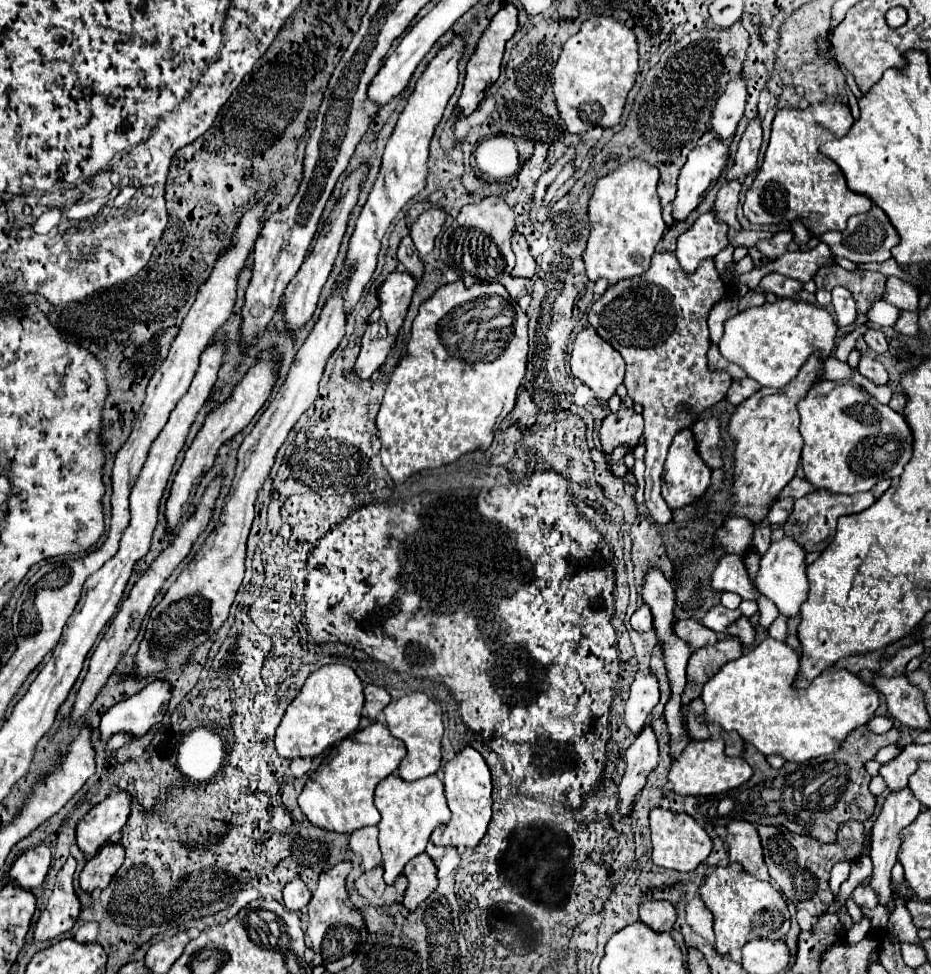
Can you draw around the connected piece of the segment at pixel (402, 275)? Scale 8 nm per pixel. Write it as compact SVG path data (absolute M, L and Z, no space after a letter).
M392 271L382 283L378 297L380 297L382 319L388 325L388 333L396 335L398 329L402 327L414 289L416 289L416 279L406 271Z

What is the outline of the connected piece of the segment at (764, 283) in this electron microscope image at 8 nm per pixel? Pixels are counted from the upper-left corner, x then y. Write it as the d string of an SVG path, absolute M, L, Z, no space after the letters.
M770 273L766 277L762 277L760 285L758 285L762 291L772 291L774 295L778 297L796 297L796 293L802 289L802 283L798 281L792 281L780 273Z

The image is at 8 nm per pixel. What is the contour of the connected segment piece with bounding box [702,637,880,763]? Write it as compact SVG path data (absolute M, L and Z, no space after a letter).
M766 637L760 645L744 653L740 659L724 665L704 685L702 701L706 705L706 719L720 723L720 727L726 731L738 731L738 735L744 741L752 743L762 755L780 753L786 761L802 763L838 751L840 745L856 727L862 727L872 719L874 711L880 705L880 693L874 687L866 685L858 675L846 669L834 673L824 671L806 689L796 689L794 681L798 671L800 671L800 663L796 651L782 641Z

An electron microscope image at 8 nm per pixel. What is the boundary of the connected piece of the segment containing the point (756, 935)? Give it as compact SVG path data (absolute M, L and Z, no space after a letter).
M730 863L726 867L716 867L702 883L700 897L714 917L714 947L720 955L726 955L734 947L742 949L752 939L784 939L790 929L790 913L782 893L770 883L748 875L742 865Z

